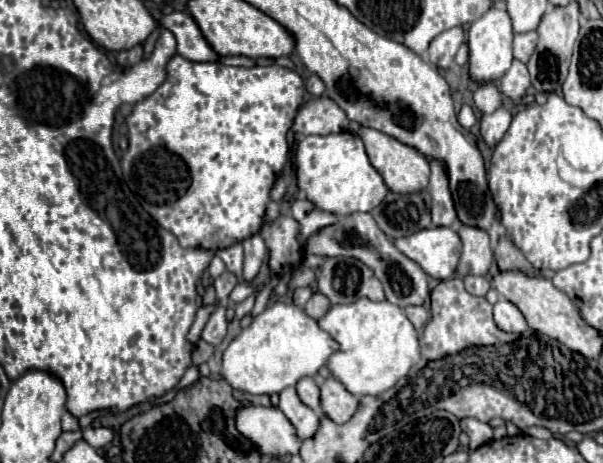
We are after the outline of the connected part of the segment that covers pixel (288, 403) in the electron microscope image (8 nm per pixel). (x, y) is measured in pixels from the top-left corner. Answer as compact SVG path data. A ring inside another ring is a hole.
M287 388L279 394L279 410L291 420L291 424L295 426L295 432L297 432L297 438L299 440L307 440L307 438L313 438L319 430L319 416L303 406L303 402L299 402L299 396L295 394L293 388Z

